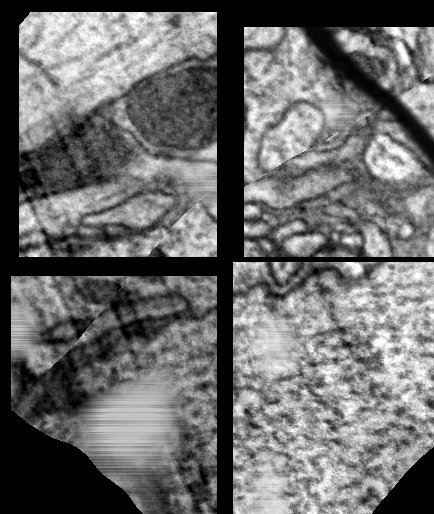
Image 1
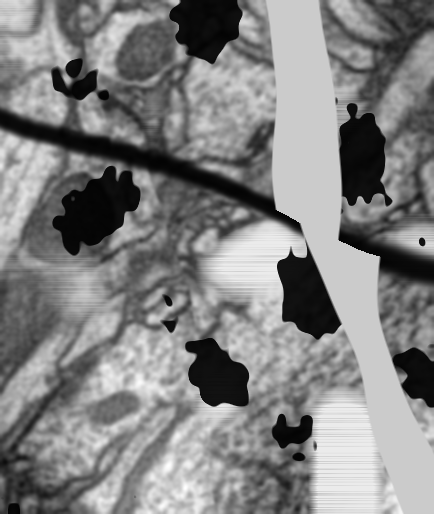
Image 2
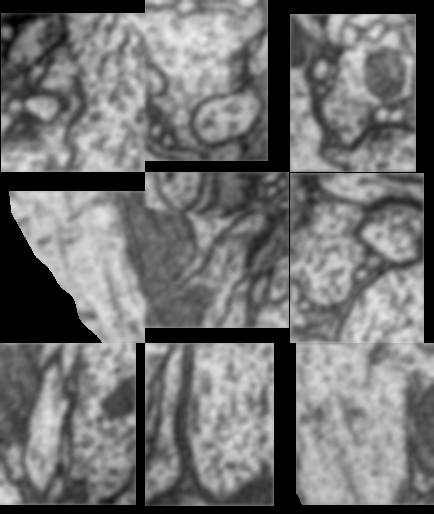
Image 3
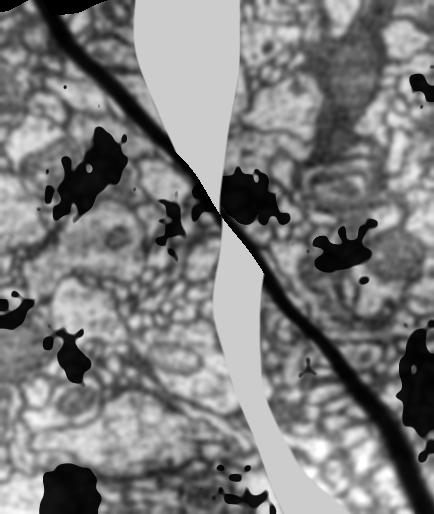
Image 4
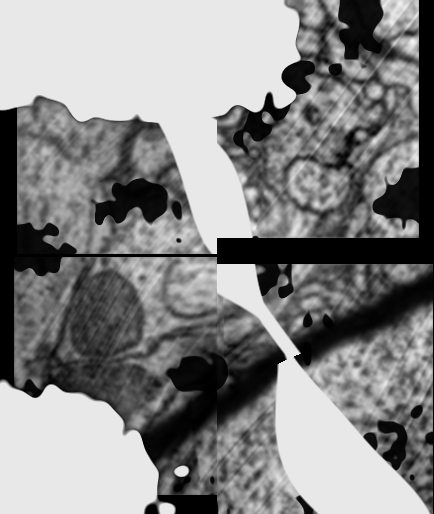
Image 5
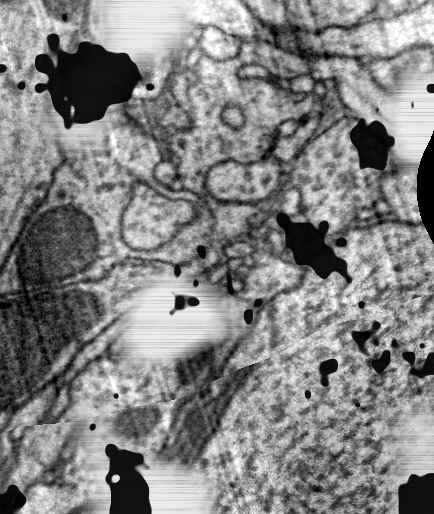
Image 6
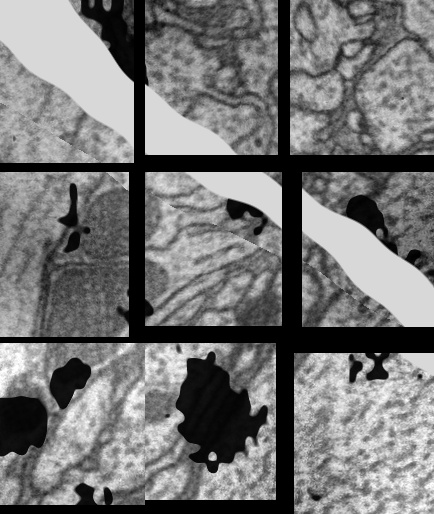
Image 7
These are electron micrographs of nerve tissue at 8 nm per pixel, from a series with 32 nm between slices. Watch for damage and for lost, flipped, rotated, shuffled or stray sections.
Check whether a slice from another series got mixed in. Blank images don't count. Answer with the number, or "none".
4

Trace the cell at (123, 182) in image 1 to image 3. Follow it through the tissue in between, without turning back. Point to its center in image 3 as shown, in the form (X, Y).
(42, 455)

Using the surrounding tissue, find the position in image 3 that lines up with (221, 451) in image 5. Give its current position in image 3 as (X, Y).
(222, 368)

